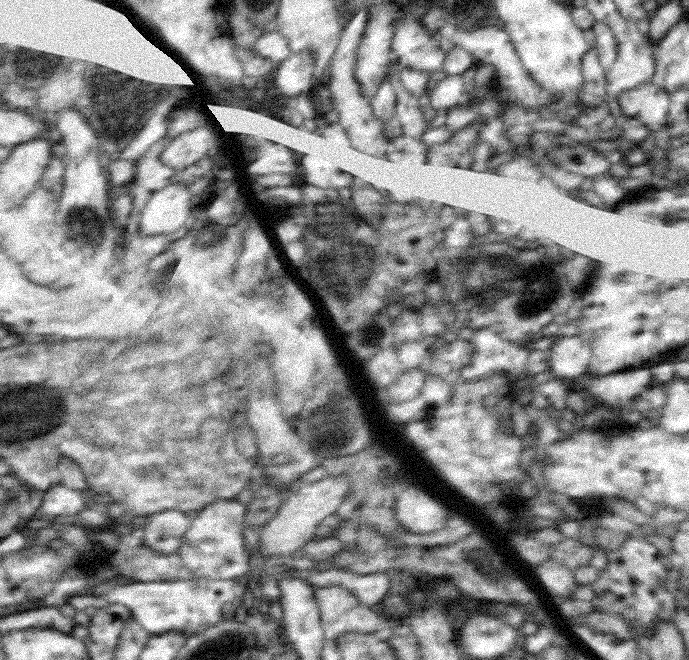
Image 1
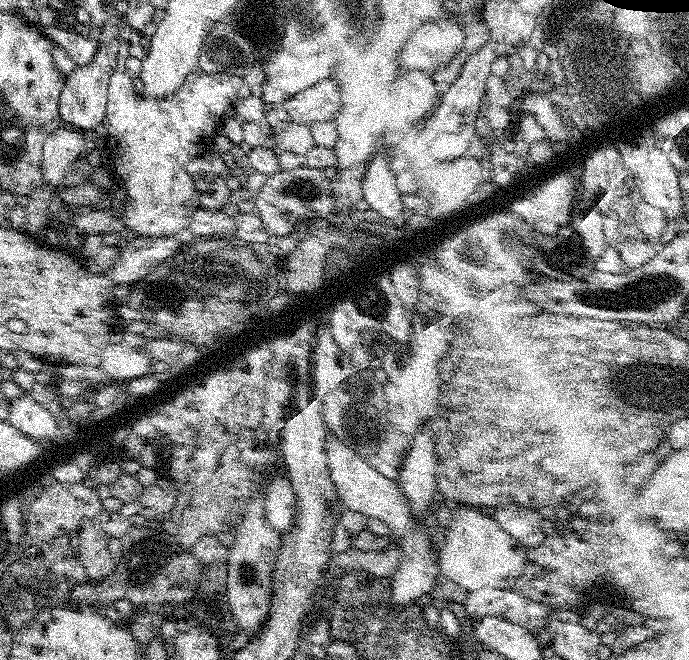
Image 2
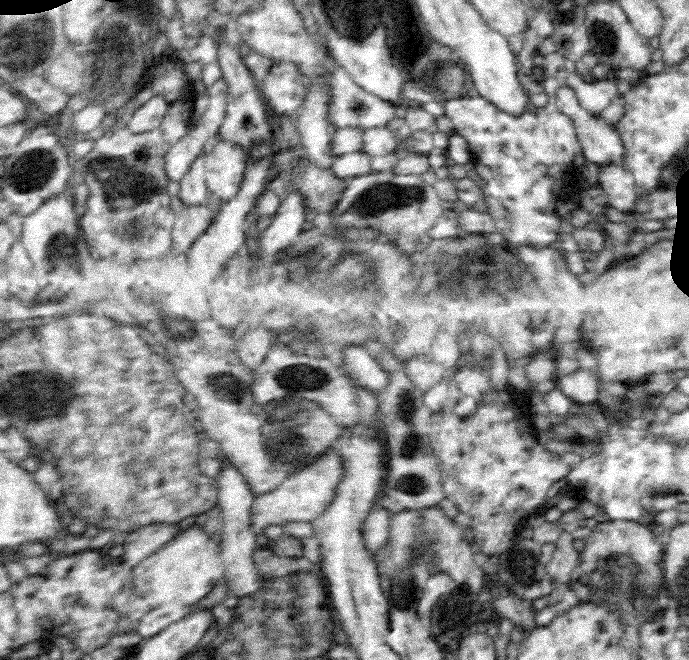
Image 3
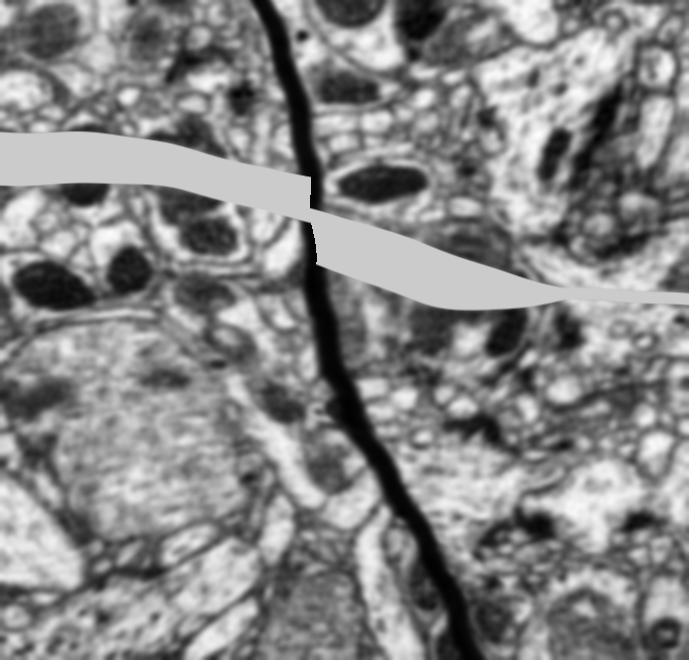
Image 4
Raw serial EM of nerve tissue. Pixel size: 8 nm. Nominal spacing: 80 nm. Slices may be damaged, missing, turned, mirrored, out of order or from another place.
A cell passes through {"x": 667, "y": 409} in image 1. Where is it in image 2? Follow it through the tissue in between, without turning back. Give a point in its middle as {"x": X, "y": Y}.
{"x": 26, "y": 415}

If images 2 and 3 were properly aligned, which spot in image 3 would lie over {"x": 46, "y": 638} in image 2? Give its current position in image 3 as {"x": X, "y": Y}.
{"x": 604, "y": 626}

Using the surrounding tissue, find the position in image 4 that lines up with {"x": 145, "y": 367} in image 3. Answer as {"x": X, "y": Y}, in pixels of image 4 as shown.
{"x": 176, "y": 370}

